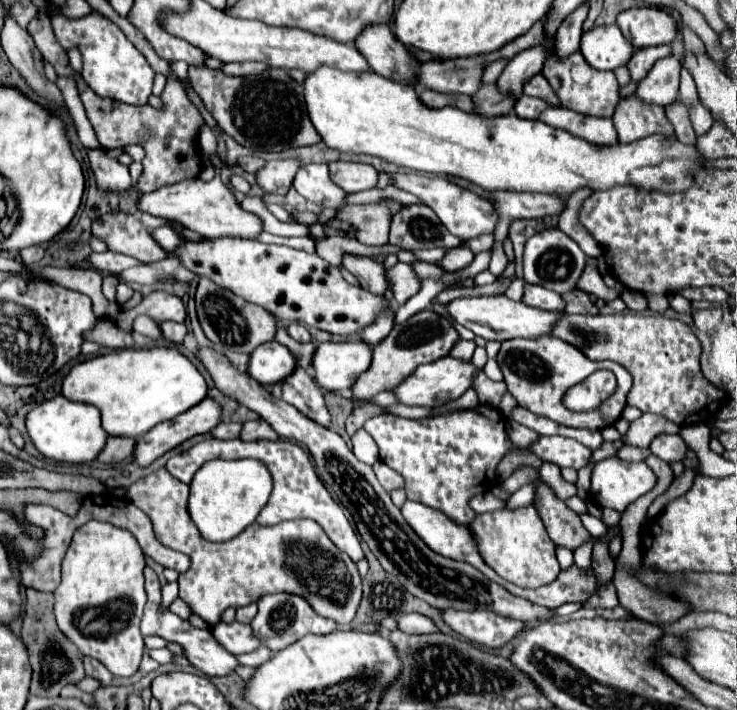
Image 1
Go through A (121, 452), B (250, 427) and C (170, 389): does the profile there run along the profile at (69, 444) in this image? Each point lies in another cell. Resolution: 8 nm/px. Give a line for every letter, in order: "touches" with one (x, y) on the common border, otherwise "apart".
A: touches (101, 449)
B: apart
C: touches (88, 404)

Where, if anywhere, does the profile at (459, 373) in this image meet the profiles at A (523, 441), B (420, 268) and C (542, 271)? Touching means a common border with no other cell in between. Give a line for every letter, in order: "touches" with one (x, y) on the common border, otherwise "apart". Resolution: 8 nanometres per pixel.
A: apart
B: apart
C: apart

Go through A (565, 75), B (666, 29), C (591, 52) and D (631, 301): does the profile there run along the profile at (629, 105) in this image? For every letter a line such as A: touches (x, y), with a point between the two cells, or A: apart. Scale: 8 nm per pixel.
A: touches (615, 107)
B: apart
C: apart
D: apart

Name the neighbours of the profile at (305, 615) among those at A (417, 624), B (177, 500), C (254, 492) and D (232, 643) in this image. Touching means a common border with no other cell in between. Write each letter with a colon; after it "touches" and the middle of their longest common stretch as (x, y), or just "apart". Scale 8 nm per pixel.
A: apart
B: touches (307, 600)
C: apart
D: touches (255, 635)

